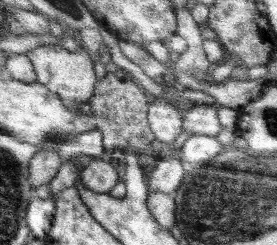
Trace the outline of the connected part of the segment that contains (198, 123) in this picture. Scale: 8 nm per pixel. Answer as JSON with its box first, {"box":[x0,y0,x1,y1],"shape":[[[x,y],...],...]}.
{"box":[184,104,223,137],"shape":[[[195,104],[186,111],[184,132],[186,135],[206,135],[216,137],[223,131],[220,125],[218,108],[215,105]]]}

